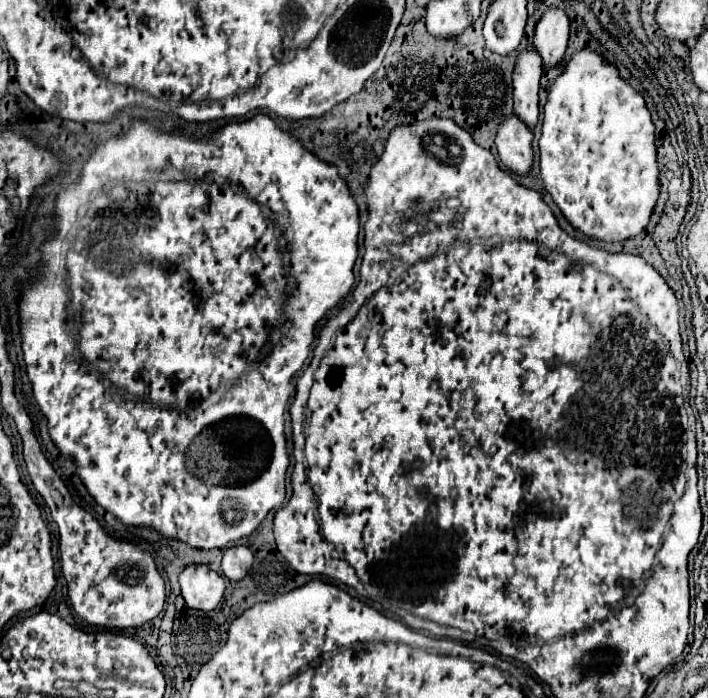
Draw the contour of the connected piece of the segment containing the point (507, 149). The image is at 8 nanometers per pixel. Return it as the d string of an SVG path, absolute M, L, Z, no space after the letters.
M511 114L501 120L495 138L497 152L501 156L501 162L521 176L529 174L533 166L531 140L533 140L531 130L517 114Z

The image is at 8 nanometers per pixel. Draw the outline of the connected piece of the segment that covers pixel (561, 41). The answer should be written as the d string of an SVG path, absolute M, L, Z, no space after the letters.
M555 6L547 8L535 26L535 38L533 38L533 44L543 56L543 64L545 66L557 64L567 50L567 42L569 42L567 12Z

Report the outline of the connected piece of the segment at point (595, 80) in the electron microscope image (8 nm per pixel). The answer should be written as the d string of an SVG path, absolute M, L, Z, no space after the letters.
M583 48L571 54L565 70L549 88L543 108L543 136L539 140L541 178L565 220L583 236L603 242L625 242L639 236L659 200L659 166L655 124L643 96L631 88L599 52Z

